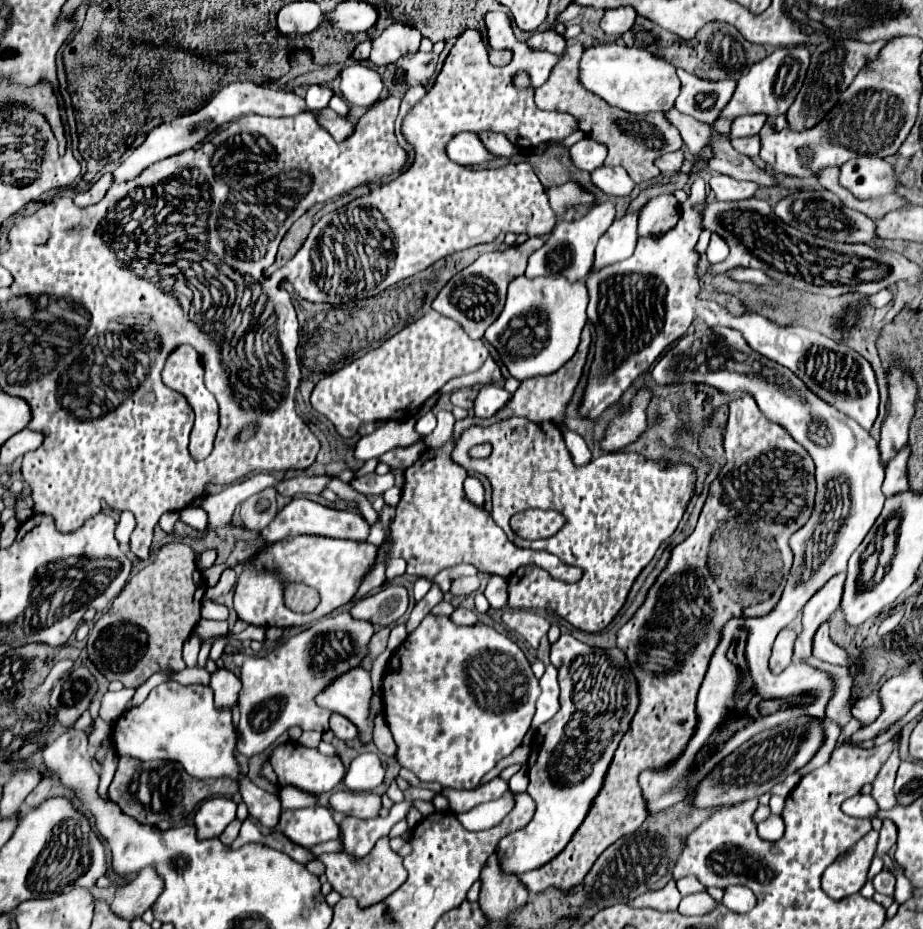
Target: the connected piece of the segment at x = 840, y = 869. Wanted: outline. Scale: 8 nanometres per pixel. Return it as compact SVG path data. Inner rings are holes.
M871 830L825 870L821 887L829 898L841 900L861 890L861 886L867 882L867 870L875 856L878 840L879 832Z

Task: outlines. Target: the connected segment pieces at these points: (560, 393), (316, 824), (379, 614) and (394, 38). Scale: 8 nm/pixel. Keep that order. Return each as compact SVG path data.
M583 340L583 344L579 346L579 350L575 352L575 358L571 358L563 368L559 368L555 374L549 374L549 376L535 376L535 378L527 378L521 382L521 386L517 388L517 392L513 394L511 402L501 408L495 416L487 418L487 420L481 420L477 416L467 416L463 420L455 420L455 426L453 426L453 436L459 436L459 430L463 430L463 426L471 426L471 424L479 424L479 426L487 426L487 424L493 424L493 422L499 422L503 418L509 418L509 416L523 416L531 422L543 422L543 420L553 420L557 424L563 424L565 420L565 408L569 404L569 400L573 398L575 394L575 388L581 380L581 374L583 374L583 366L585 366L585 360L587 360L587 354L589 354L589 342Z
M325 806L301 808L301 810L283 810L281 822L277 826L291 842L311 848L319 842L329 842L339 838L339 826L333 820L333 814Z
M387 586L373 596L355 600L349 608L349 614L355 620L367 620L377 626L395 624L407 610L409 596L403 586Z
M393 24L389 26L379 38L373 40L371 62L375 66L387 66L397 62L407 54L415 54L421 44L421 34L407 24Z

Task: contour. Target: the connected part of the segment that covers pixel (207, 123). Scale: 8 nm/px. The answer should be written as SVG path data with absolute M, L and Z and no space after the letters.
M235 82L235 84L229 84L223 90L219 90L203 108L199 108L191 114L183 114L179 118L167 120L161 126L157 126L155 130L151 130L149 136L145 138L145 142L129 152L127 160L129 160L129 164L139 162L139 166L145 168L153 162L159 162L163 158L179 154L187 148L193 148L215 128L219 128L219 126L223 126L223 124L227 124L239 116L245 116L249 112L251 114L263 114L263 116L293 116L293 114L305 112L305 102L295 92L283 92L283 90L273 92L271 88L257 86L253 82Z

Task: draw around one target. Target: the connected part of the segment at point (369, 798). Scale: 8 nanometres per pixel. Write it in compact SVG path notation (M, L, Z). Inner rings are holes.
M337 790L329 798L329 806L335 812L343 812L345 816L375 818L379 808L381 808L381 800L373 792L355 794L355 792L349 792L349 790Z

